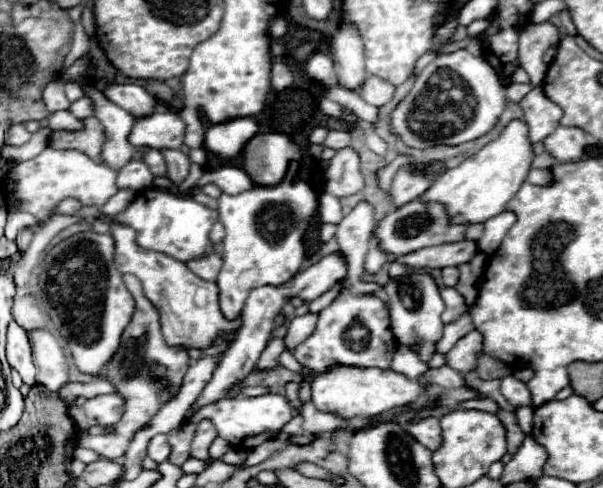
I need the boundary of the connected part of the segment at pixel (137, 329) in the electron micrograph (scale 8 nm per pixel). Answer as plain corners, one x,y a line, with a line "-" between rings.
123,275
123,281
127,285
127,289
131,291
131,295
137,301
137,309
135,315
129,323
129,327
123,333
123,341
121,347
117,351
117,355
113,357
113,361
109,363
105,375
107,379
115,385
115,391
121,393
127,399
125,405
125,413
123,417
111,425
111,433
105,435
85,435
79,433
77,445
79,447
87,447
93,449
97,455
107,457
107,459
117,459
123,457
131,437
161,409
161,405
165,405
179,389
181,381
183,381
183,373
187,371
189,363
189,355
183,347
169,347
163,339
161,333
161,323
159,323
159,313
155,309
155,305
151,305
151,301
147,301
147,297
143,295
143,289
139,285
139,279
135,275

